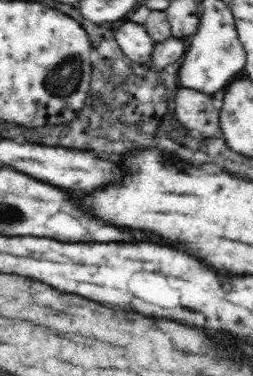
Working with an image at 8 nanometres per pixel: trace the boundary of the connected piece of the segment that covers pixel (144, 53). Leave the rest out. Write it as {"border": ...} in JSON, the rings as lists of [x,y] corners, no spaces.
{"border":[[[123,23],[121,27],[115,27],[115,41],[121,51],[127,56],[150,69],[150,55],[156,44],[143,25],[140,23]]]}

